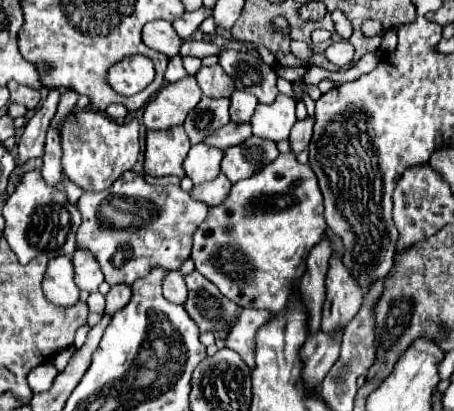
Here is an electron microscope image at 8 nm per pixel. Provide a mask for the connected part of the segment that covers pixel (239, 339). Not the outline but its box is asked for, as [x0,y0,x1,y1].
[225,309,271,369]

